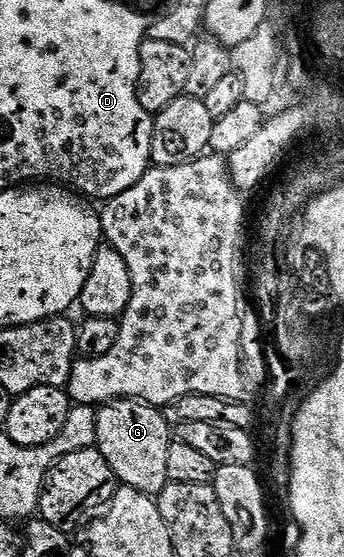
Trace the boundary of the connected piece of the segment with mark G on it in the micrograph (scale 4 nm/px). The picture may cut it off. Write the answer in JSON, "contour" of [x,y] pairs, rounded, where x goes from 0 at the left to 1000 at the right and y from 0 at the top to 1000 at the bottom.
{"contour":[[[355,716],[314,720],[282,738],[288,774],[279,804],[311,824],[323,846],[366,878],[453,889],[494,869],[485,853],[485,810],[497,790],[497,767],[480,758],[465,732],[424,727],[416,720]]]}

